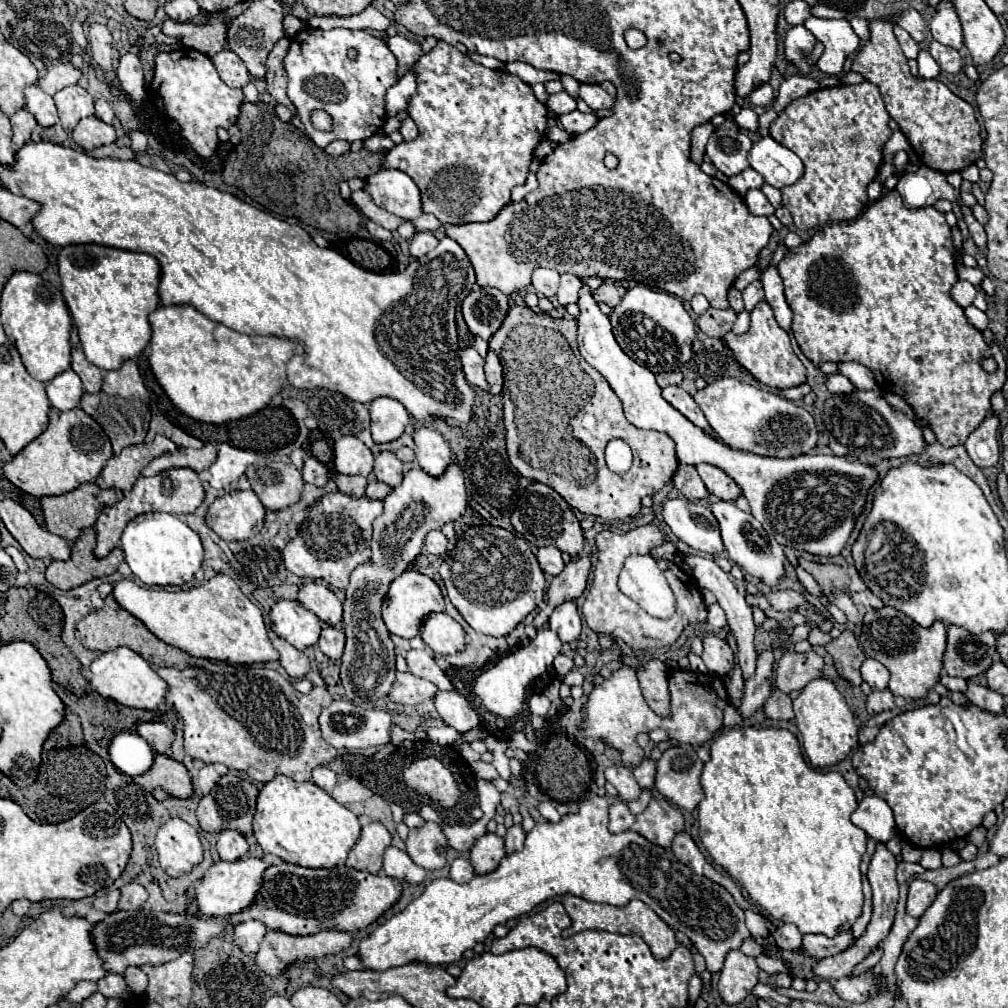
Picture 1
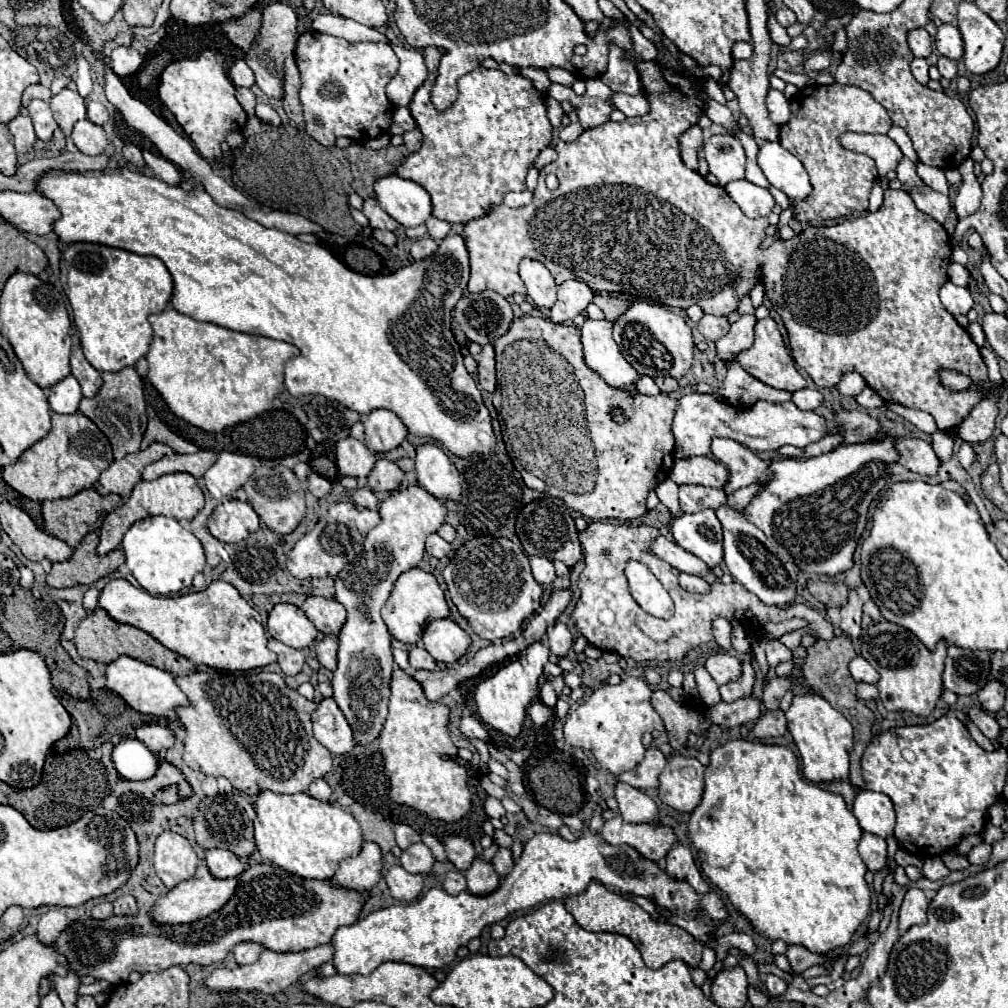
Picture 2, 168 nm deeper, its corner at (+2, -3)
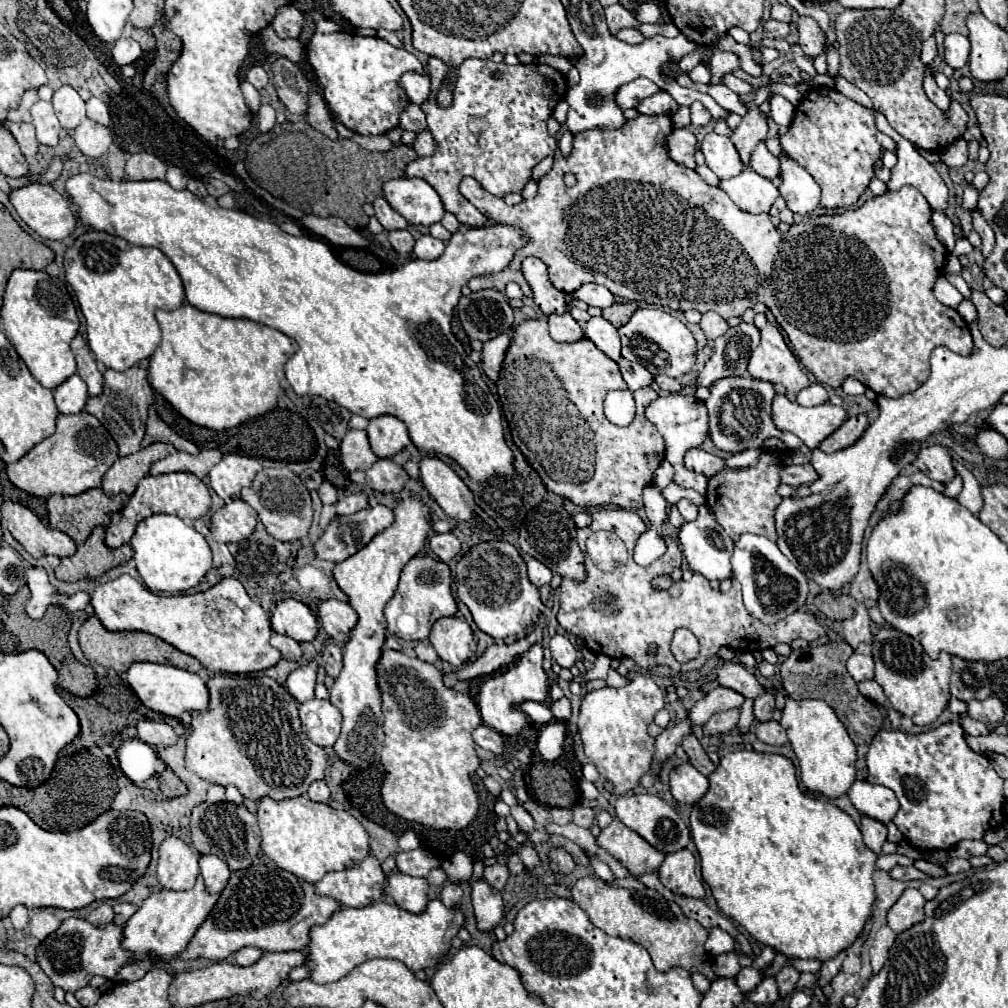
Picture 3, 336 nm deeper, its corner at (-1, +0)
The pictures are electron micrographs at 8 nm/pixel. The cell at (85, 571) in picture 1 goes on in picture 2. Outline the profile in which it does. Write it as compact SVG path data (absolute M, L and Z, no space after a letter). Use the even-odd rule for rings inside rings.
M87 533L71 559L63 563L53 563L53 569L47 575L47 585L57 589L81 583L89 585L101 577L111 575L125 561L125 553L121 549L115 549L101 557L97 555L97 543L99 543L97 533Z

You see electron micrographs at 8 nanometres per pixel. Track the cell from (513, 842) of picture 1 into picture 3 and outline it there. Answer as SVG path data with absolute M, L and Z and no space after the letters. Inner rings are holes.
M496 862L496 864L492 864L492 866L486 866L486 870L484 870L484 880L486 880L490 886L498 888L498 890L504 888L504 884L506 884L508 878L510 878L510 870L508 870L508 866L504 866L504 864L500 864L500 862Z

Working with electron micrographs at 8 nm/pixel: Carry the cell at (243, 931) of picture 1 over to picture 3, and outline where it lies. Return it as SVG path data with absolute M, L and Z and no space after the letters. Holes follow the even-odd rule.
M246 946L246 948L240 948L240 950L236 952L236 960L238 960L240 966L250 966L250 964L254 964L256 960L260 960L262 954L264 954L264 952L262 952L260 948Z

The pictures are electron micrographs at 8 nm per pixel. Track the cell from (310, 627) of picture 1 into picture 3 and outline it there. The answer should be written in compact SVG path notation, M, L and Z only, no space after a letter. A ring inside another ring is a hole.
M286 598L276 604L272 612L272 630L278 634L286 634L296 642L312 642L318 632L316 614L302 602L294 598Z

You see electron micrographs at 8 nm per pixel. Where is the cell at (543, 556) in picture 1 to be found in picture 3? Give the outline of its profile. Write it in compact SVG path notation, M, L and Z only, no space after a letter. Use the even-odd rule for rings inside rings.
M524 554L524 560L526 560L526 564L528 564L528 578L530 578L532 584L536 584L538 588L544 586L544 584L550 584L550 580L552 580L552 570L550 570L548 566L544 566L542 562L538 562L536 558L532 558L532 556L528 556L528 554Z

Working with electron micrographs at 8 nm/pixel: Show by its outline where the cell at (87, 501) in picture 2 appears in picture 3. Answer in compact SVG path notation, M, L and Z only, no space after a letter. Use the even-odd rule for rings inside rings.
M100 488L78 496L50 496L50 526L68 534L76 544L82 544L96 526L108 526L112 514L108 504L110 498Z

